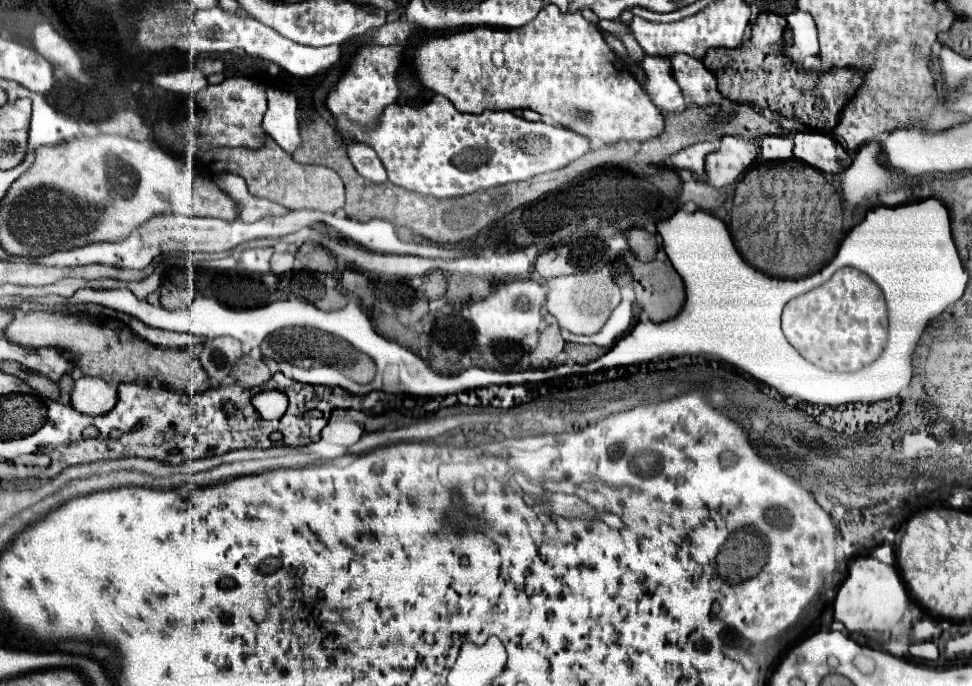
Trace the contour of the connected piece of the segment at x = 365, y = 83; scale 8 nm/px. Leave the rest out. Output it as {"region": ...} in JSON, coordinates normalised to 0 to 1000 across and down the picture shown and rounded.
{"region":[[[409,66],[370,71],[364,80],[358,106],[350,115],[346,130],[337,138],[335,150],[342,168],[356,168],[370,182],[383,185],[383,179],[387,179],[387,173],[391,171],[391,162],[397,153],[407,150],[412,138],[412,130],[407,121],[407,101],[412,95],[412,83],[414,83],[414,69]]]}

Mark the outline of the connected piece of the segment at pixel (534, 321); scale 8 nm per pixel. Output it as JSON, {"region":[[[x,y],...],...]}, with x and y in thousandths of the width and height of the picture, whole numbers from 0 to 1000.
{"region":[[[525,410],[512,413],[510,421],[496,436],[484,439],[481,453],[490,483],[500,494],[525,494],[535,497],[543,485],[551,485],[558,471],[558,442],[562,433],[562,421],[551,410]]]}

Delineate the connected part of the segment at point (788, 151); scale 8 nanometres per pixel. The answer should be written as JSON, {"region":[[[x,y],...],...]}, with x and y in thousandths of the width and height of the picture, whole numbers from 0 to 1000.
{"region":[[[794,197],[782,206],[782,229],[786,235],[800,235],[815,229],[815,200]]]}

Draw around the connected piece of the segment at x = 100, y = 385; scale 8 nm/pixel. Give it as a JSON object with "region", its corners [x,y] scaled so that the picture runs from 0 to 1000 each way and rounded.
{"region":[[[82,550],[74,567],[72,590],[88,605],[111,602],[121,582],[121,567],[105,550]]]}

